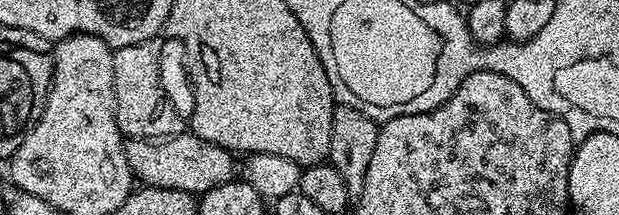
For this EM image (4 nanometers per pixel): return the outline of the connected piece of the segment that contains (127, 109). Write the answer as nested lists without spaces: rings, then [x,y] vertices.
[[[153,40],[150,42],[143,42],[142,44],[130,44],[129,46],[119,47],[114,53],[114,100],[116,101],[116,123],[120,129],[121,134],[125,139],[130,138],[151,138],[153,140],[159,140],[161,138],[173,138],[175,134],[185,133],[186,122],[180,119],[180,114],[171,106],[170,103],[164,99],[164,78],[160,75],[160,46],[159,41]]]

